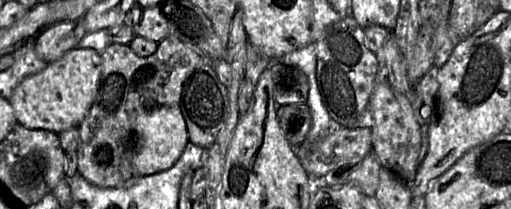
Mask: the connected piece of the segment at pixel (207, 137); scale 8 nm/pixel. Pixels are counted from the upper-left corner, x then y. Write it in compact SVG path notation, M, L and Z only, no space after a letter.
M206 59L204 64L185 81L179 106L186 124L189 142L204 150L208 149L227 118L229 99L226 87L218 79L213 67Z

